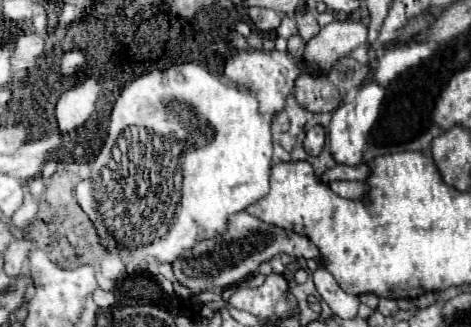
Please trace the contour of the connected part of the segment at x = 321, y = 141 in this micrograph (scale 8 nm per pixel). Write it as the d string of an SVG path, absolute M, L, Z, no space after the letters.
M323 125L311 127L311 129L307 131L307 137L305 137L303 145L305 145L305 151L307 151L309 155L313 155L313 157L319 155L319 153L323 151L323 147L325 147L325 127L323 127Z

